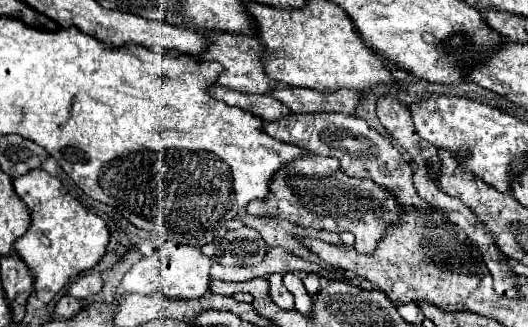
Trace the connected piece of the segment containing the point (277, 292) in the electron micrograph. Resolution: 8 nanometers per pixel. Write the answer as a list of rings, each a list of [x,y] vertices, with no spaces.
[[[273,273],[268,276],[270,283],[270,299],[284,311],[294,309],[294,295],[283,285],[283,274]]]

